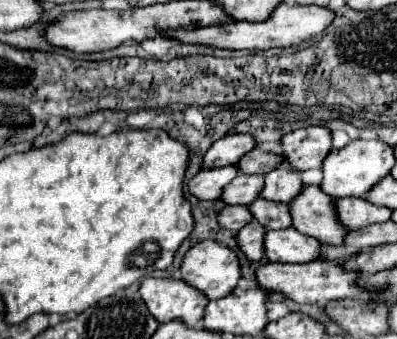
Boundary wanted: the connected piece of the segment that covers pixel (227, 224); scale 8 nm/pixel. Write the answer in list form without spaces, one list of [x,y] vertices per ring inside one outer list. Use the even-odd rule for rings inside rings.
[[[225,206],[223,214],[219,214],[219,224],[227,230],[241,230],[245,224],[251,224],[255,218],[247,206]]]

